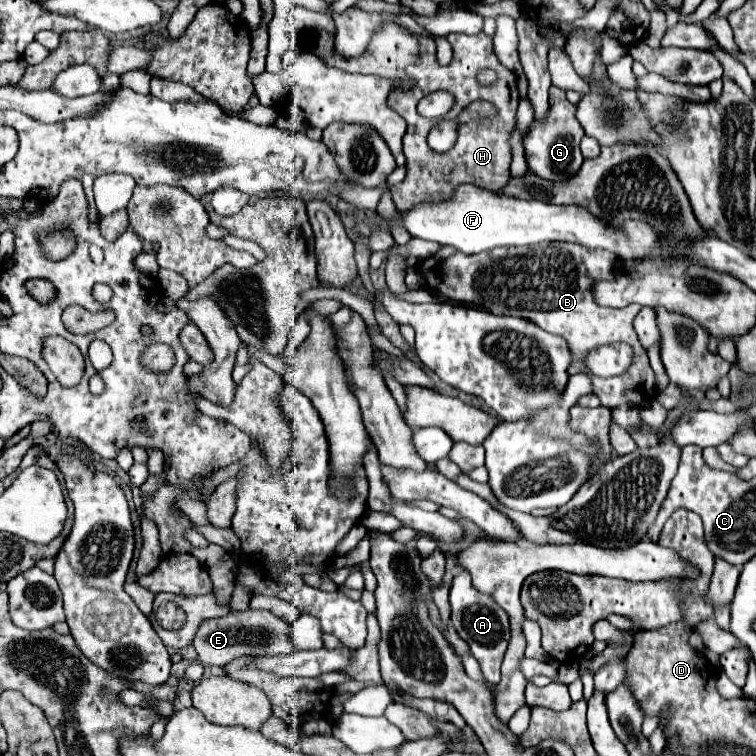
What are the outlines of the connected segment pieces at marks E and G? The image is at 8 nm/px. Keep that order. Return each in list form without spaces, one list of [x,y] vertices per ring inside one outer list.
[[[246,610],[246,612],[236,612],[236,614],[226,614],[222,618],[210,618],[200,624],[194,642],[194,650],[198,652],[200,662],[206,666],[226,666],[230,660],[242,656],[242,654],[290,654],[294,648],[290,646],[290,626],[276,618],[274,614],[266,610]]]
[[[550,86],[550,108],[548,116],[544,120],[534,120],[528,128],[528,134],[524,138],[524,150],[526,150],[526,162],[528,168],[546,178],[546,180],[564,180],[578,172],[584,158],[580,154],[580,140],[584,136],[582,126],[578,124],[574,116],[574,106],[566,100],[564,90]]]

